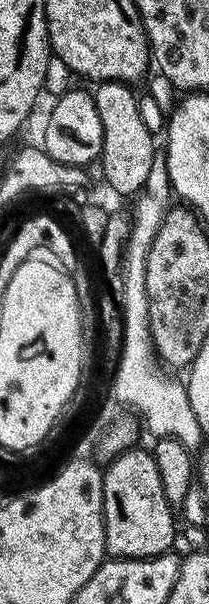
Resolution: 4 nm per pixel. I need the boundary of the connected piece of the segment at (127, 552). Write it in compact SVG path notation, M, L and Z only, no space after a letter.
M124 455L107 469L107 477L99 480L99 505L101 506L102 555L115 562L148 560L164 555L169 521L157 474L146 455Z

